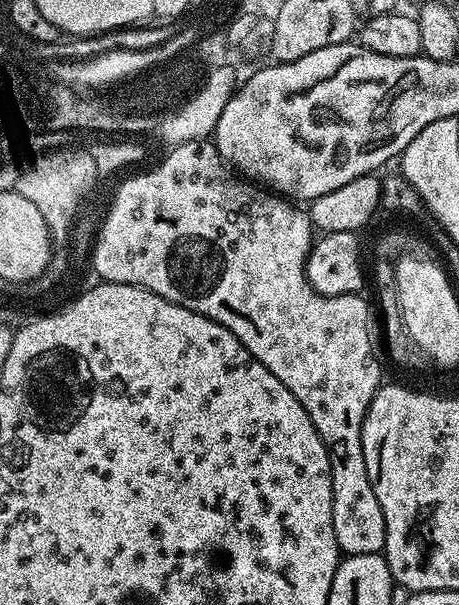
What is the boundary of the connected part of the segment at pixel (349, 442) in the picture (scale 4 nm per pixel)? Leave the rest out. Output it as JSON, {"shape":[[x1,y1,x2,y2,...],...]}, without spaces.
{"shape":[[206,140,187,141,183,144,170,147,168,149,169,157,162,162,158,168,153,168,150,172,141,172,138,176,133,176,130,180,125,180,117,188,117,193,113,196,113,205,109,208,109,213,105,216,105,221,101,224,101,229,97,232,97,245,93,248,93,268,98,272,102,281,110,284,138,284,141,288,151,290,155,294,159,294,159,298,167,298,171,302,175,302,179,306,183,306,187,310,195,310,199,314,203,314,207,318,211,318,215,322,219,322,223,326,227,326,227,330,231,330,231,334,235,334,235,338,239,338,239,342,243,342,245,349,250,352,255,359,263,362,263,366,267,366,267,370,271,370,271,374,275,374,275,378,279,378,279,382,283,382,283,386,287,386,287,390,291,390,291,394,295,394,295,398,299,398,299,402,303,406,303,410,307,410,307,414,311,418,311,422,315,426,315,430,319,434,321,441,325,443,325,448,329,451,329,461,331,462,331,474,333,475,333,525,335,526,335,538,337,545,341,548,345,556,358,556,359,554,375,554,381,552,385,547,385,523,383,522,383,510,379,510,379,498,375,498,375,490,371,490,371,478,367,478,367,462,363,462,363,442,361,441,361,431,363,430,363,422,365,415,369,409,371,398,377,393,377,389,383,383,381,377,381,368,377,365,377,360,373,357,373,340,369,337,369,304,364,300,364,295,354,294,352,296,324,296,319,294,309,285,309,279,305,277,305,263,309,257,309,249,315,243,315,229,313,221,309,219,304,211,301,212,296,203,290,202,286,197,280,194,274,194,272,191,266,190,264,187,258,186,256,183,250,182,248,179,242,178,236,171,230,170,225,161,222,160,220,154,217,153,216,143]]}

